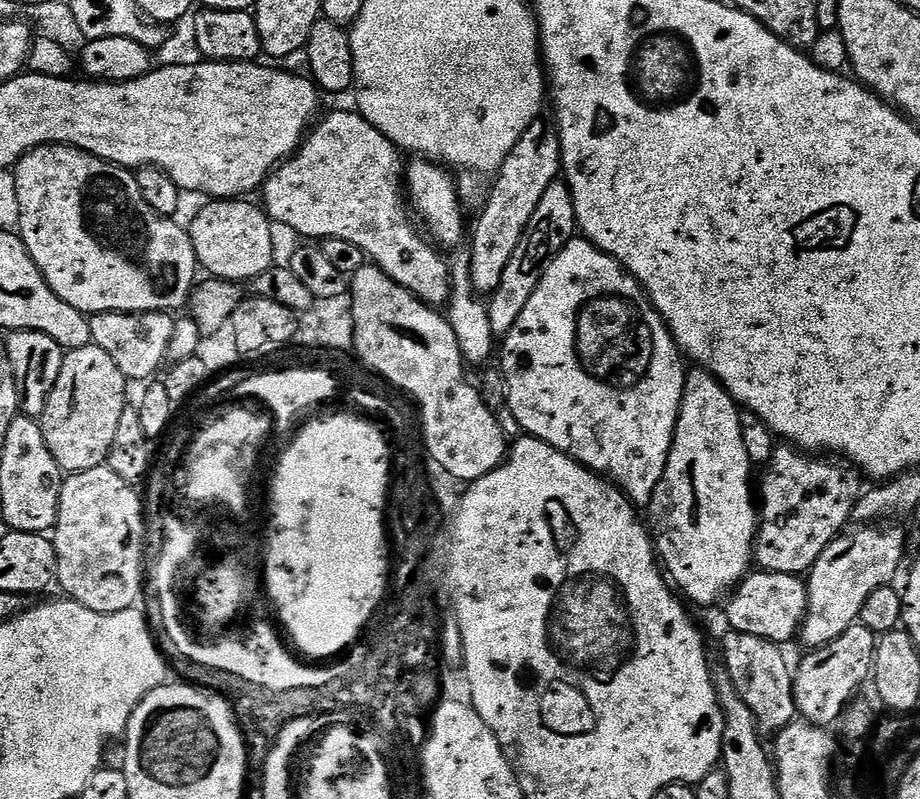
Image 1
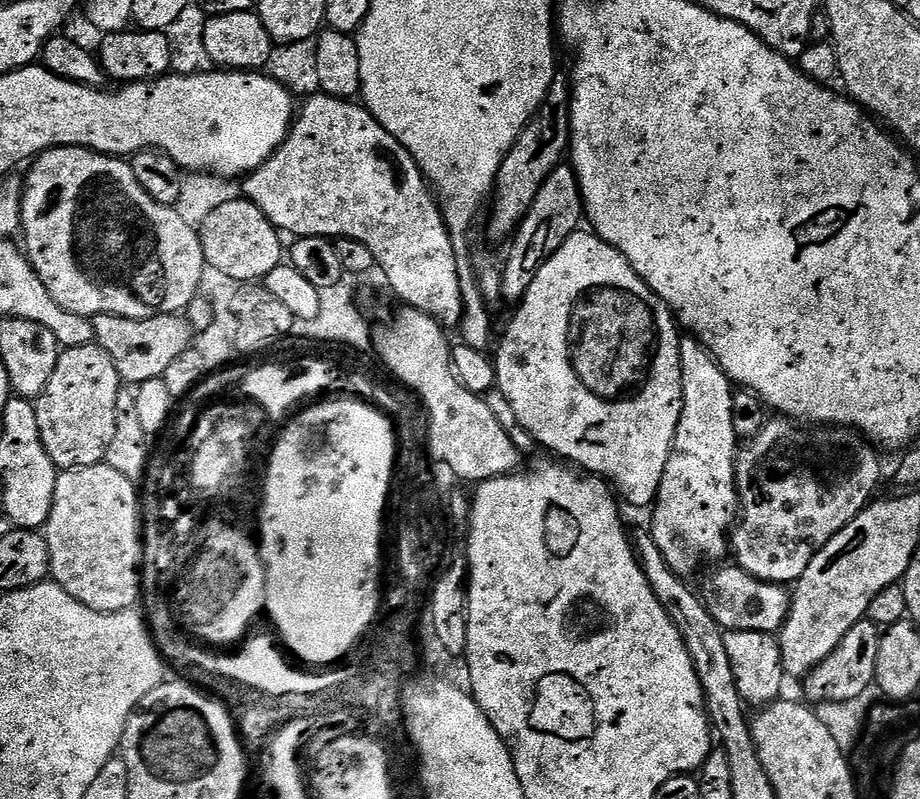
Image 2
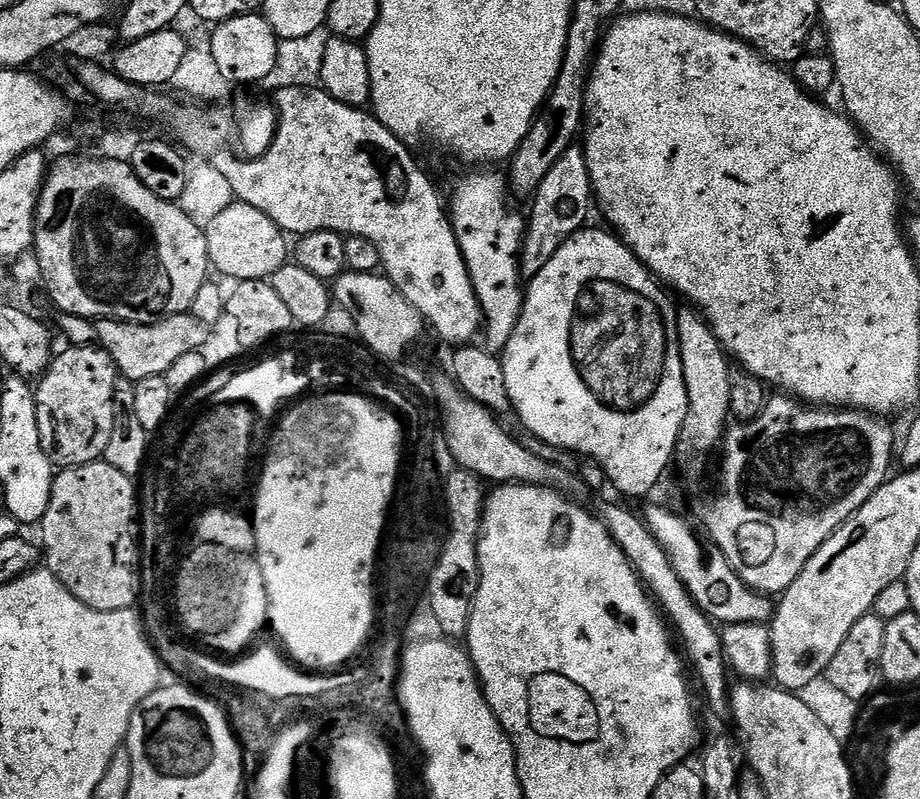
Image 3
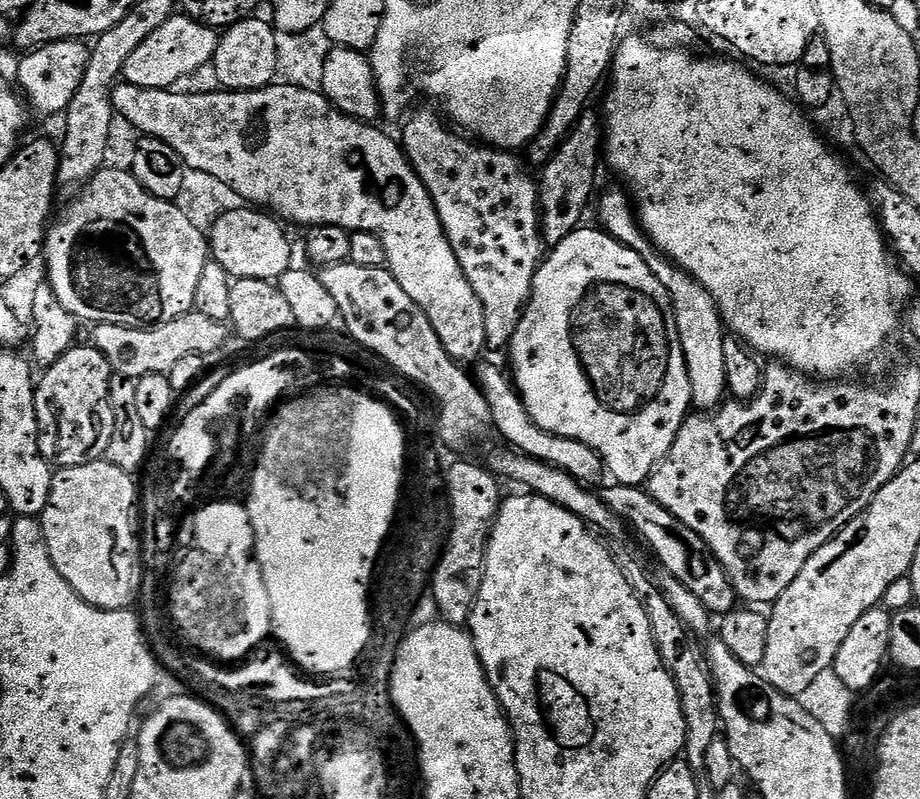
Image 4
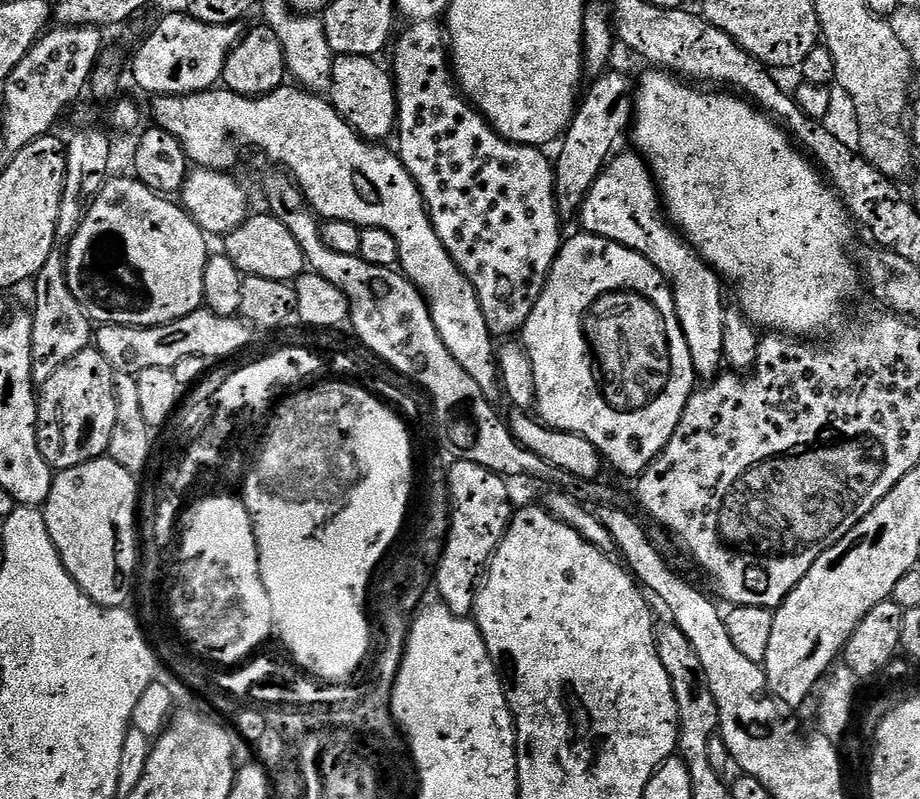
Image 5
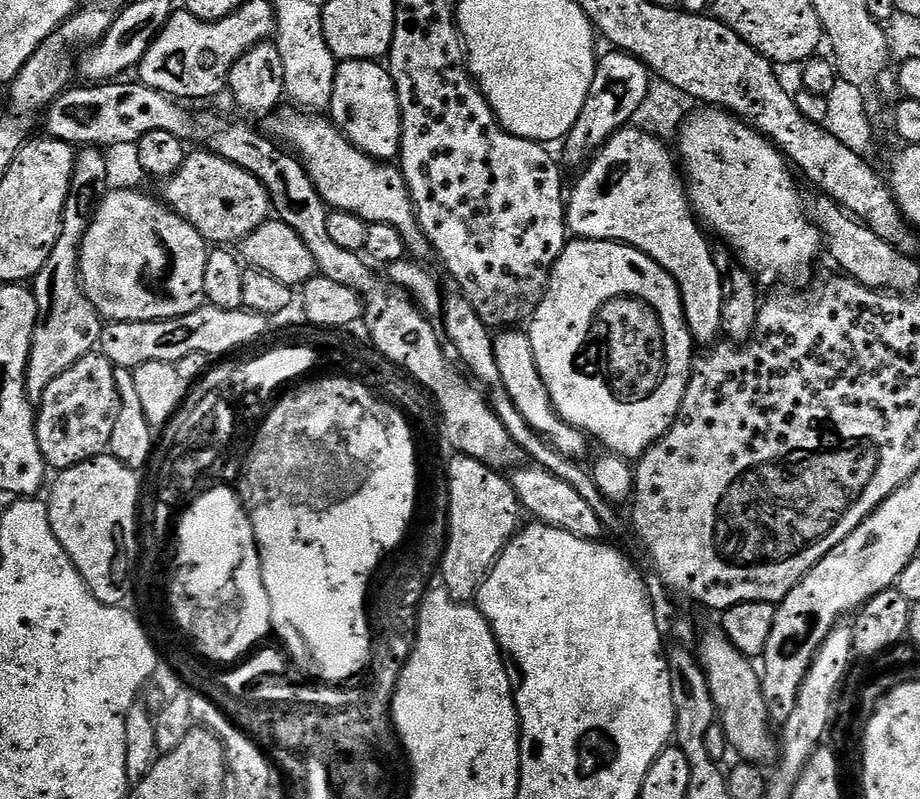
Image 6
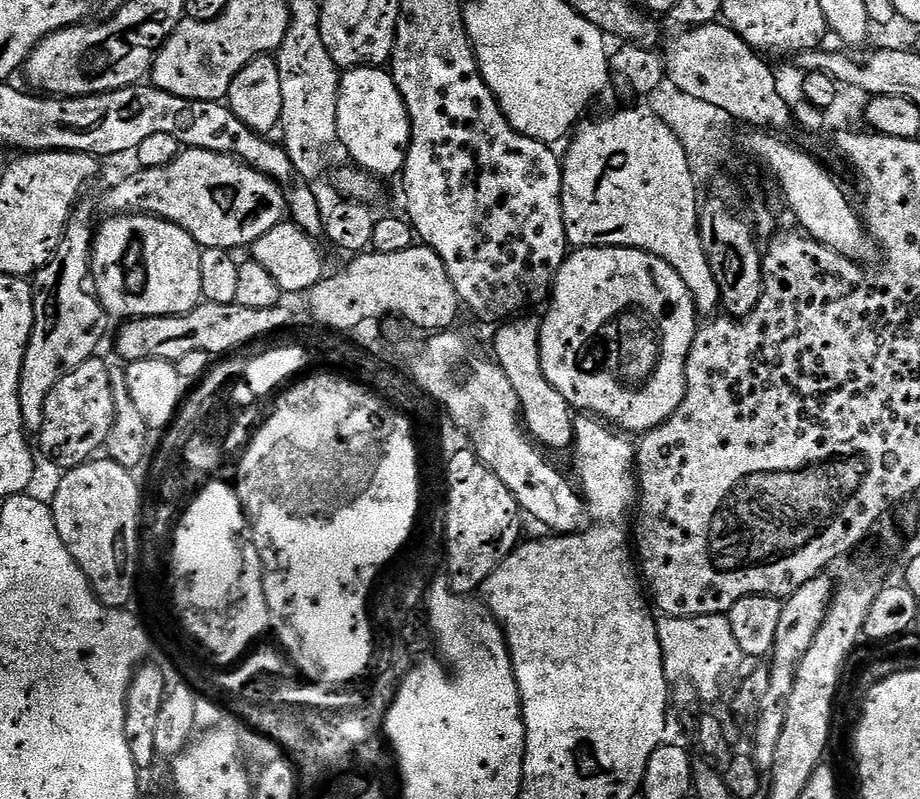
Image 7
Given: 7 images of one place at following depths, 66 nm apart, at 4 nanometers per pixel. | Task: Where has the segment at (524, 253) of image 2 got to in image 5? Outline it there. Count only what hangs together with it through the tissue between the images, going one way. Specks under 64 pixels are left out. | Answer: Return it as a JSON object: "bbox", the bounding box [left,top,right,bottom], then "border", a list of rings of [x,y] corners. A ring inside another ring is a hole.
{"bbox":[555,70,634,217],"border":[[[609,70],[591,81],[592,85],[583,93],[572,113],[572,121],[564,130],[562,143],[559,145],[560,157],[555,157],[556,169],[556,211],[561,217],[575,217],[580,211],[584,196],[590,190],[600,169],[613,155],[612,147],[620,136],[620,131],[630,124],[630,101],[634,96],[633,81],[628,81],[620,72]]]}

